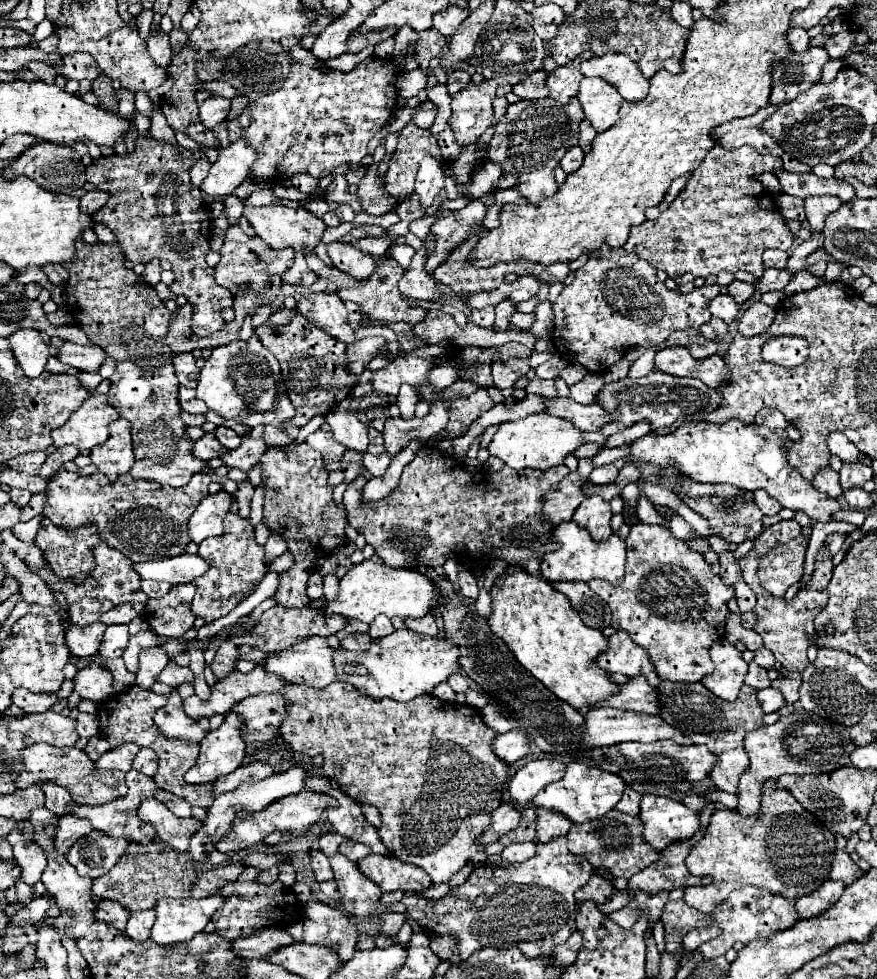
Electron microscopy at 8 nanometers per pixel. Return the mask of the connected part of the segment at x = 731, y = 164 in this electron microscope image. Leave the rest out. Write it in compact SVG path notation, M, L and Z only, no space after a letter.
M715 145L669 209L657 219L633 227L623 249L637 253L655 269L663 269L671 279L683 273L707 277L719 271L747 271L761 277L763 251L791 249L793 233L785 227L775 199L753 175L781 167L781 157L761 155L753 147L725 151Z

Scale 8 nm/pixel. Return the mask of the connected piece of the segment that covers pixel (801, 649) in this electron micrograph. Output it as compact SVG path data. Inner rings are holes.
M821 547L817 559L815 559L815 569L811 573L809 583L793 597L793 599L773 599L769 591L765 591L757 579L757 571L747 571L745 583L757 593L757 605L755 605L755 615L759 617L755 631L763 637L763 643L769 651L773 651L775 659L787 669L787 671L803 671L807 667L807 649L809 645L815 645L819 641L819 633L815 631L813 619L819 615L819 611L827 603L827 583L833 573L833 561L831 555L825 547Z

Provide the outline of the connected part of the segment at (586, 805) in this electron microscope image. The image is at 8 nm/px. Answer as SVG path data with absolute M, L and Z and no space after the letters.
M569 763L565 777L557 783L549 783L549 787L539 791L537 797L533 799L533 803L535 803L535 807L553 809L553 811L565 815L573 823L583 823L587 819L597 819L597 817L605 815L607 811L611 811L619 803L619 799L625 791L623 785L625 785L623 779L613 773L601 771L601 769L585 765L585 763Z

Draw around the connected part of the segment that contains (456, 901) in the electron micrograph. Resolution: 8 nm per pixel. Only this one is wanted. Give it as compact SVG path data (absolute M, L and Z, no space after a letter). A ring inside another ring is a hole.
M557 837L549 843L535 843L537 853L527 859L525 863L501 867L501 865L477 865L475 871L469 875L465 885L451 889L451 893L437 901L427 901L417 895L405 895L403 905L407 907L407 913L411 919L423 925L423 931L429 935L443 935L453 933L457 937L459 957L465 961L473 951L483 947L517 947L517 943L545 943L545 947L557 947L561 939L569 939L575 931L575 915L577 915L577 903L575 903L575 891L581 889L589 877L593 875L593 867L589 867L589 861L581 859L581 855L573 855L567 849L567 839Z

